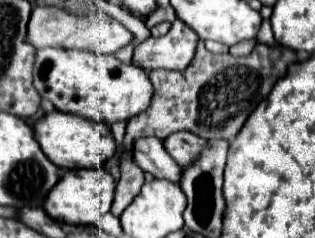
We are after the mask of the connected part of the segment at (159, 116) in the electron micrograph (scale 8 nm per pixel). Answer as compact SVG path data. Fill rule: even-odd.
M203 42L197 46L197 54L191 66L183 72L175 70L151 70L149 80L153 84L153 98L149 110L129 118L127 134L123 148L127 156L121 160L121 180L115 188L115 200L111 206L111 214L119 216L139 194L145 172L133 164L129 156L129 146L135 138L141 136L157 136L167 138L173 132L189 130L201 138L227 138L233 140L241 130L249 114L257 108L261 100L269 96L273 84L285 76L285 70L295 62L295 52L283 46L271 48L267 44L257 42L255 50L245 58L235 58L231 54L211 54L205 50Z

